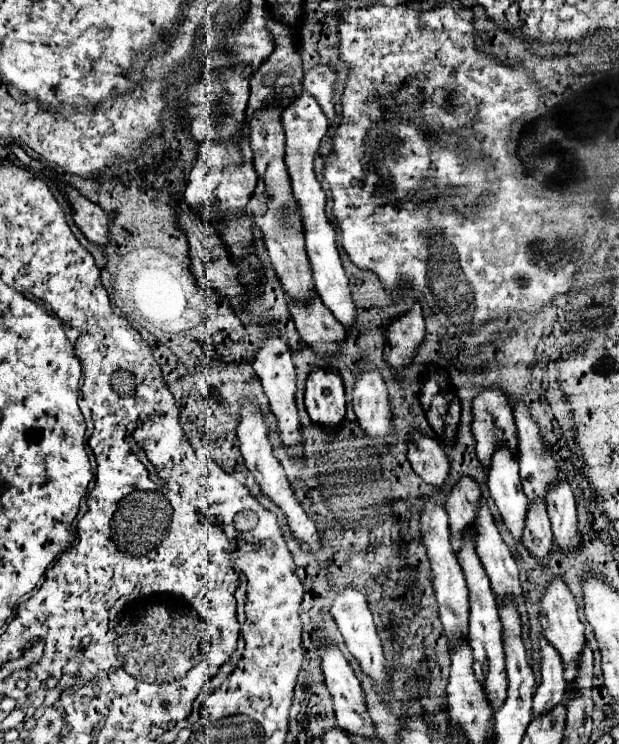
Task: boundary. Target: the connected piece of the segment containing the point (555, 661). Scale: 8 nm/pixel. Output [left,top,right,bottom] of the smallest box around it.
[532,638,566,720]

